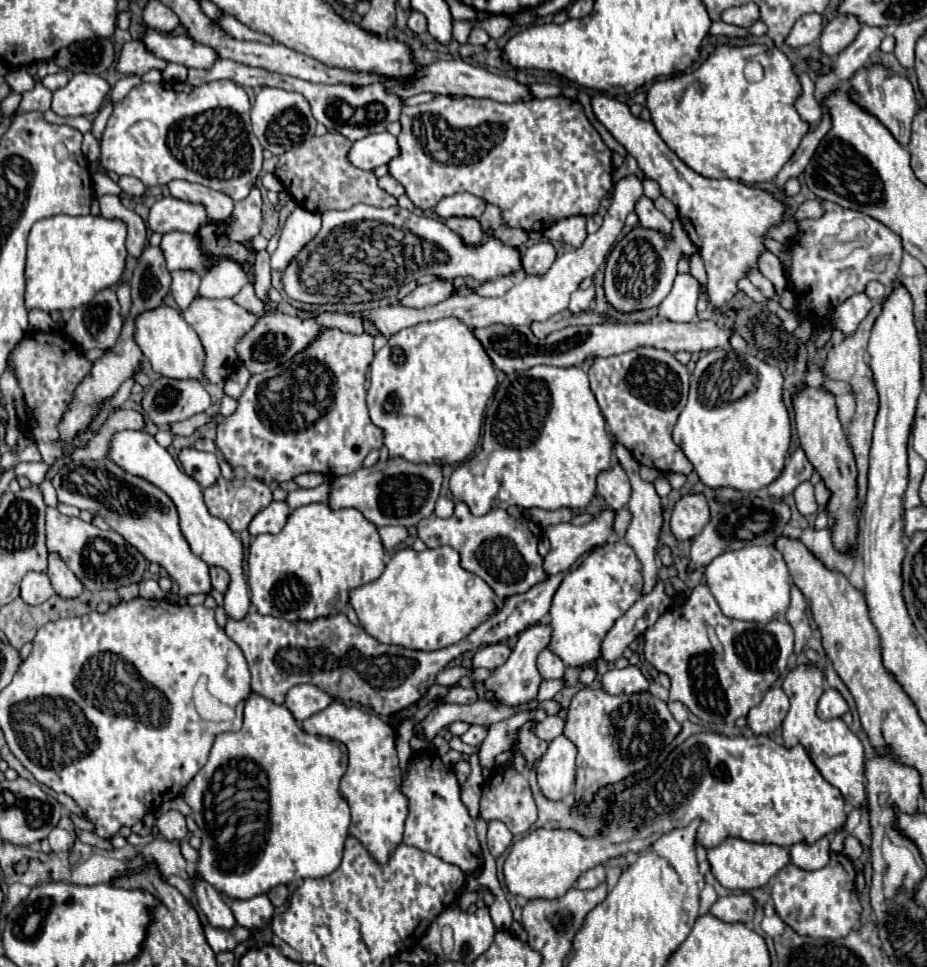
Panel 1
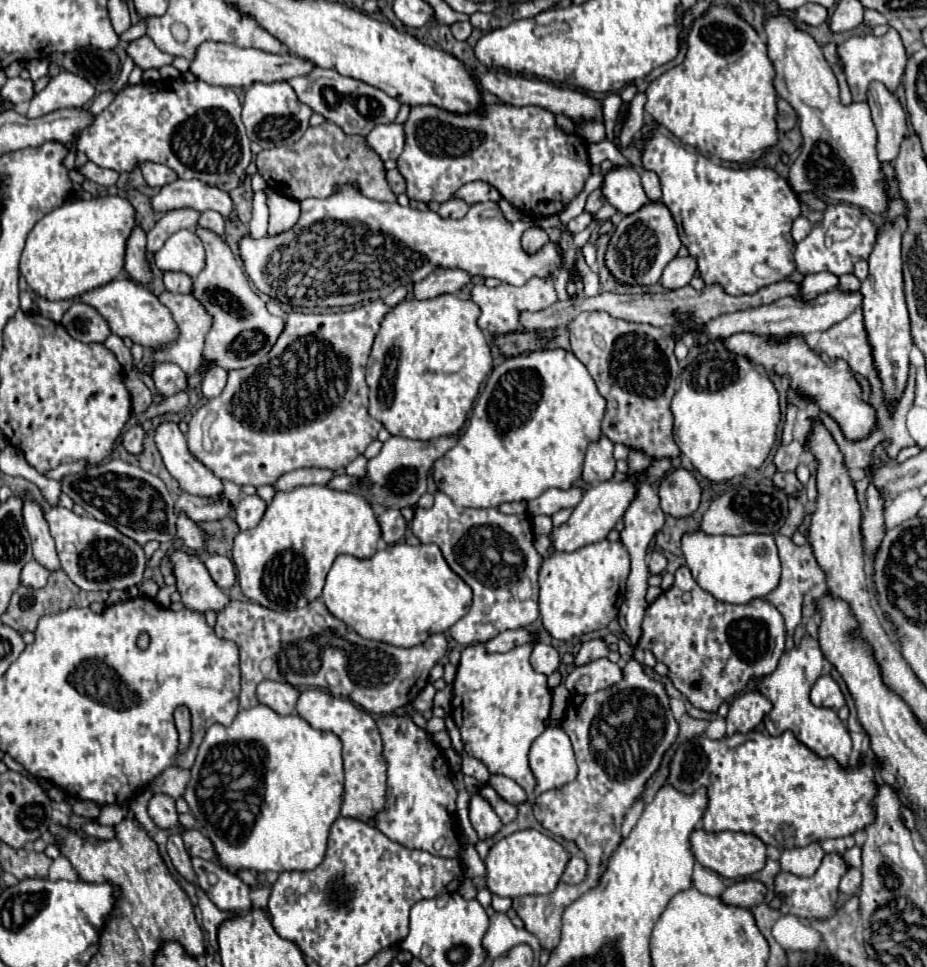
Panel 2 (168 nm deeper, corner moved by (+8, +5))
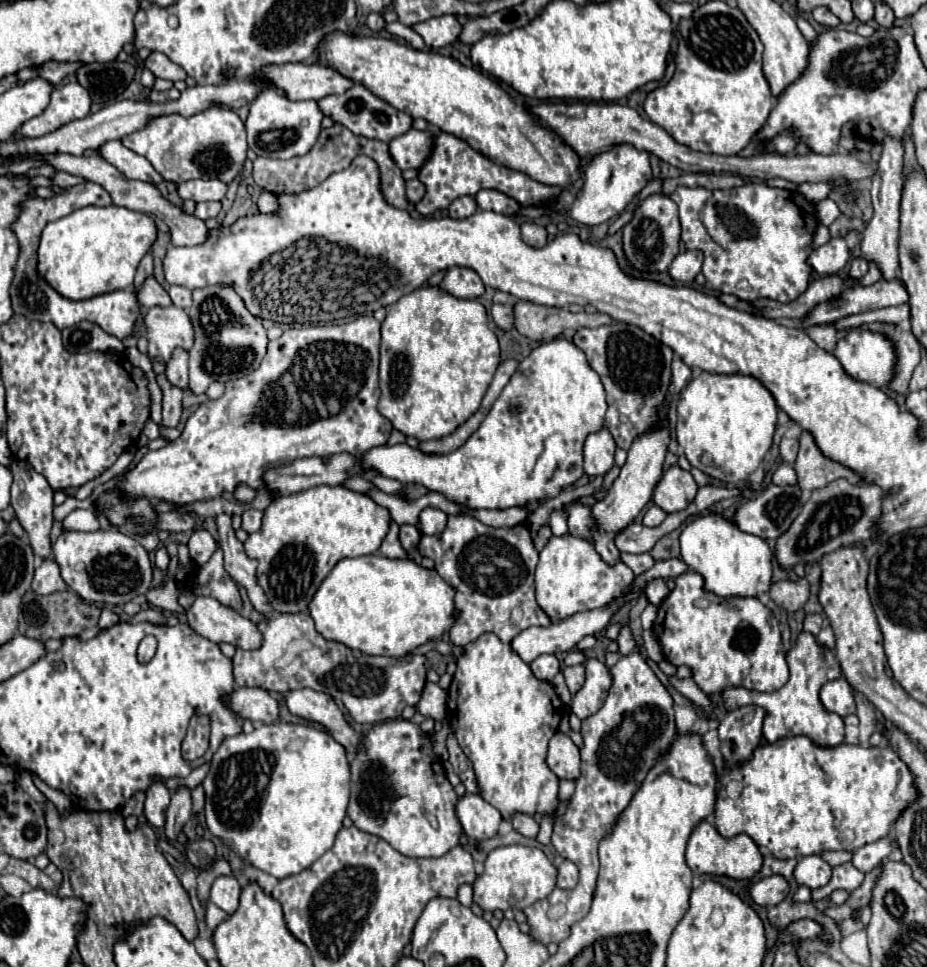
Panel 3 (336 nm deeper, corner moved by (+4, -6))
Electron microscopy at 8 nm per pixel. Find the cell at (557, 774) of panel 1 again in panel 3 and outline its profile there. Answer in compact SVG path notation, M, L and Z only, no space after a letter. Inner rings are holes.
M556 732L548 746L548 758L546 758L550 770L560 778L572 778L576 780L580 776L580 752L576 744L570 740L570 736Z

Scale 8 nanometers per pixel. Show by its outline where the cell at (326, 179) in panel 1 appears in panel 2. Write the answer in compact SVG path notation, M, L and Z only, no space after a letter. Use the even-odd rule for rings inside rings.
M330 121L318 127L308 127L302 139L294 145L260 151L256 167L270 189L296 201L304 201L306 197L330 197L342 185L354 185L362 195L376 201L396 201L396 195L388 189L384 177L384 163L366 145L364 137L346 135Z

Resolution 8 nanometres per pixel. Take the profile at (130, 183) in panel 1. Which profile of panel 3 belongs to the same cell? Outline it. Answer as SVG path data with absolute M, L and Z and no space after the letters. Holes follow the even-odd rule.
M56 172L50 178L50 182L56 188L66 188L66 186L74 186L74 184L80 184L80 182L86 182L86 180L84 178L78 178L78 176L72 176L72 174L66 174L66 172Z

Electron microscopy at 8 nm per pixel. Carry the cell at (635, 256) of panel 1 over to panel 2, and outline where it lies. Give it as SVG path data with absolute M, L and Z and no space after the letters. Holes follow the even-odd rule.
M646 203L640 211L626 215L614 235L610 237L606 249L606 267L622 285L640 285L650 287L660 281L664 267L678 255L682 241L678 237L674 219L664 203Z

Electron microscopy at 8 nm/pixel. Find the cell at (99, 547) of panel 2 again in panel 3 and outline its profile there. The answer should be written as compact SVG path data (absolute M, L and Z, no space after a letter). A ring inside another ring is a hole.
M120 530L62 532L52 550L68 588L86 600L124 606L146 594L152 586L152 562L148 552L136 538L126 536Z

